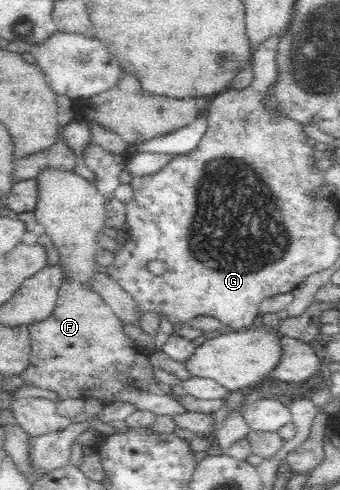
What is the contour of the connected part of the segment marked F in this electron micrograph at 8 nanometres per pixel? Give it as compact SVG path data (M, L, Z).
M44 168L35 178L37 187L37 207L35 217L37 223L45 228L44 237L55 246L59 253L58 265L61 268L63 279L57 294L54 312L43 321L28 325L30 333L30 364L25 371L18 374L21 380L29 386L43 390L57 392L58 399L101 399L105 404L115 401L132 403L135 409L150 411L155 415L174 416L185 408L155 377L155 368L149 362L149 355L131 340L123 330L124 323L116 317L113 310L105 300L91 288L93 273L101 271L102 267L95 260L96 251L101 249L98 238L105 228L107 199L85 178L73 170L59 170L57 168Z

